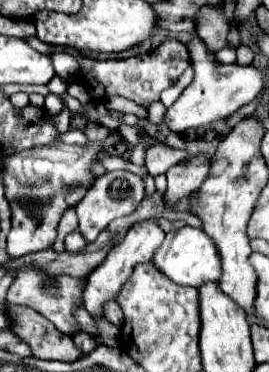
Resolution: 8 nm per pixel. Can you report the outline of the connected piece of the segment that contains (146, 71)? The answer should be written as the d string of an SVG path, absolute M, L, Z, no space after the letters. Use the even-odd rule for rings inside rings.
M166 41L154 53L146 53L140 57L128 57L128 59L98 61L90 71L84 71L80 75L80 79L84 79L84 75L86 75L86 81L90 77L98 85L102 85L106 99L120 95L120 97L126 97L126 99L140 105L144 101L150 101L150 103L158 101L160 93L164 89L172 87L188 65L190 65L190 55L188 55L186 47L180 41Z

